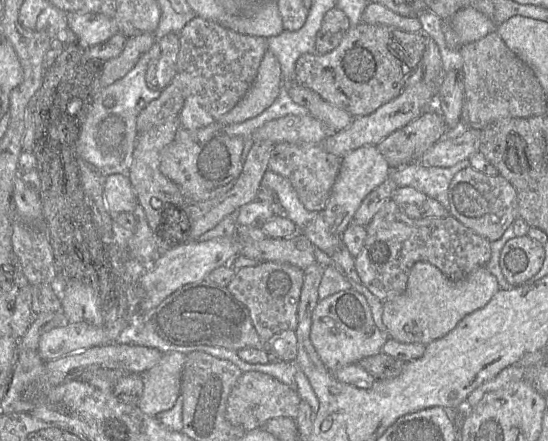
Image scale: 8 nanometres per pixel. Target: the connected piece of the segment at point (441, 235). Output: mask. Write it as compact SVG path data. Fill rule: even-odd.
M389 199L366 226L364 246L355 258L355 266L363 285L382 303L401 295L412 266L419 261L437 267L447 278L461 280L491 257L491 242L464 226L450 214L441 218L412 219Z

